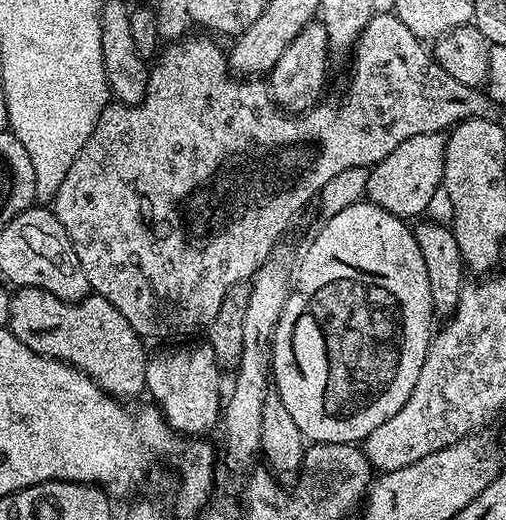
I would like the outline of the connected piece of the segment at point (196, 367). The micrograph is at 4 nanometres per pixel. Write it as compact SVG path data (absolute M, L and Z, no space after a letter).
M208 342L173 344L146 357L144 380L148 394L155 399L169 425L185 436L207 434L221 416L223 398L219 396L221 365Z

